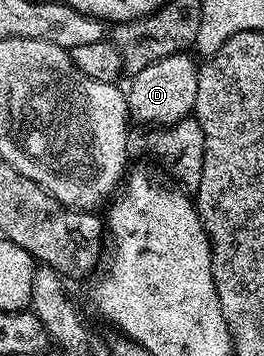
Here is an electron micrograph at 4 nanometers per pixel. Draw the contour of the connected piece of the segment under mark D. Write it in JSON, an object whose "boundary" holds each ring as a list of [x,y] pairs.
{"boundary":[[[190,52],[169,55],[134,73],[130,78],[131,90],[128,88],[125,93],[127,108],[134,120],[136,117],[147,125],[166,127],[192,116],[197,99],[199,65],[191,56]]]}

